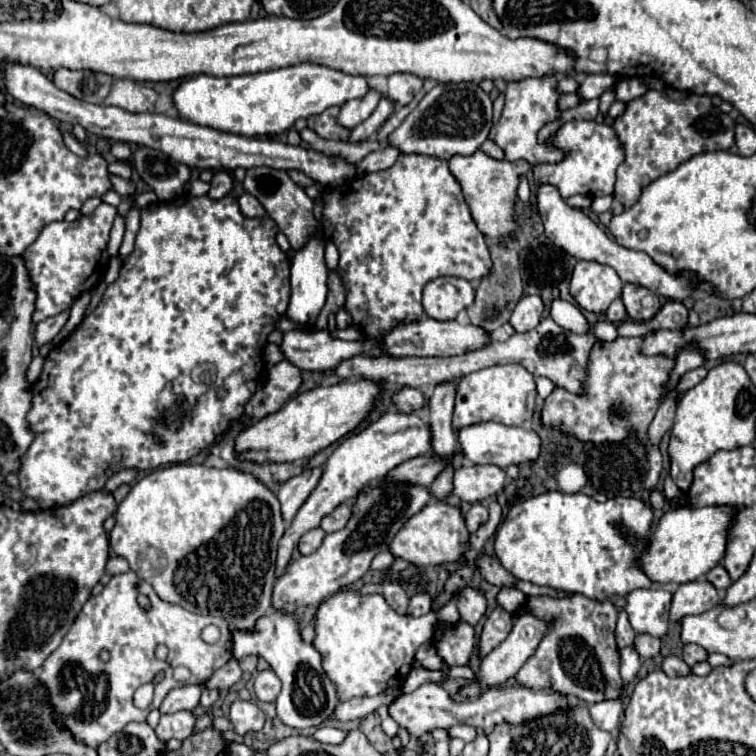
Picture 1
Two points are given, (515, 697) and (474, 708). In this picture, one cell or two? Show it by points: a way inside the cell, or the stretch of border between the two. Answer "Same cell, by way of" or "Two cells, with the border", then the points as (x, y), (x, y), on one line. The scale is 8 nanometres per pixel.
Same cell, by way of (495, 704)

